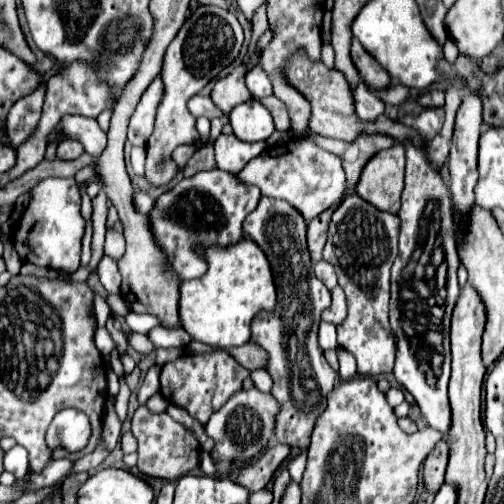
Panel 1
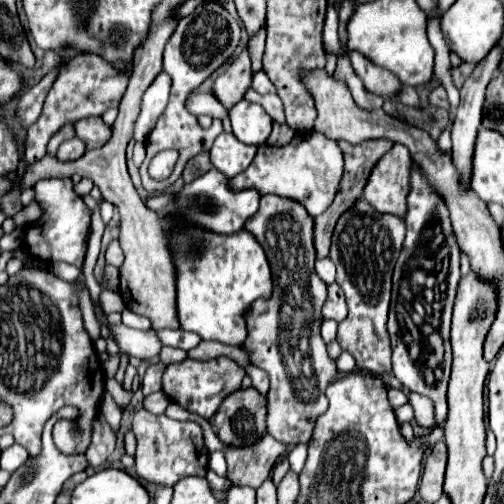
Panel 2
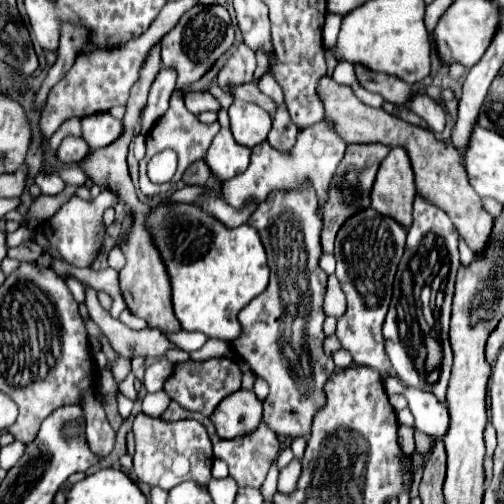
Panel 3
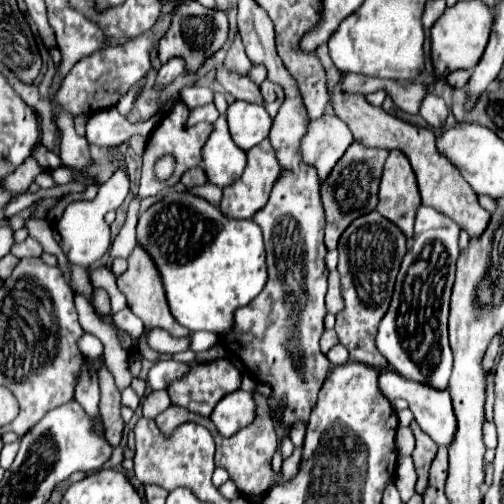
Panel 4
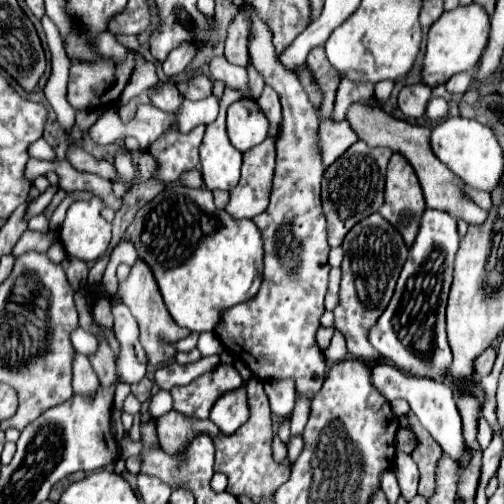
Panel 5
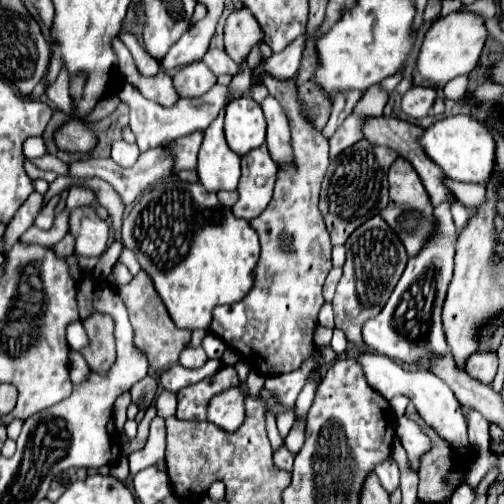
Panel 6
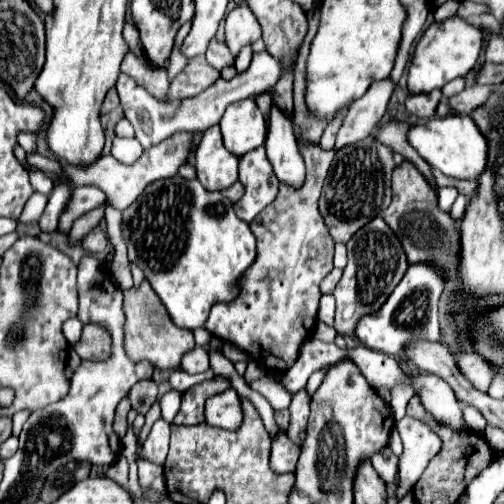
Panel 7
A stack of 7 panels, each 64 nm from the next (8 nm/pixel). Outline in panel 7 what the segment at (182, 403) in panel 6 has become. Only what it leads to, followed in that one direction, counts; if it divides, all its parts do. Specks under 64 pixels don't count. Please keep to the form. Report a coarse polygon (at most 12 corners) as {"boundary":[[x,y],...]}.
{"boundary":[[224,378],[198,384],[182,398],[174,424],[202,424],[204,402],[230,388]]}

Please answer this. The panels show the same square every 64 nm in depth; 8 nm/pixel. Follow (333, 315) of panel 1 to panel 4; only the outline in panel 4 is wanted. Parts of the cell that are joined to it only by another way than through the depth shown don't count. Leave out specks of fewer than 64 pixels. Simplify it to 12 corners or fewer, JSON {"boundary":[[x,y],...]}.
{"boundary":[[340,274],[328,276],[326,310],[338,314],[344,308],[340,294]]}

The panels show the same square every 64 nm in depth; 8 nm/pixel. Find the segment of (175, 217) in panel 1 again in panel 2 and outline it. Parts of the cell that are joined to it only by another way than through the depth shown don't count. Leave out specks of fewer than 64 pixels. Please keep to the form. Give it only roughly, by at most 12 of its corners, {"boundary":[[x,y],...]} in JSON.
{"boundary":[[216,168],[178,190],[170,208],[218,234],[258,210],[256,190],[230,192]]}

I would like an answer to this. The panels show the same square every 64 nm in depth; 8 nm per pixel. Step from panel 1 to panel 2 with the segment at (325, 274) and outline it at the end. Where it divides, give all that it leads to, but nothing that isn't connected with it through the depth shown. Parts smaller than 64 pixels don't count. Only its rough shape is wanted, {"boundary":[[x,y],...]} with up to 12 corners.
{"boundary":[[330,258],[316,260],[316,272],[326,284],[334,282]]}

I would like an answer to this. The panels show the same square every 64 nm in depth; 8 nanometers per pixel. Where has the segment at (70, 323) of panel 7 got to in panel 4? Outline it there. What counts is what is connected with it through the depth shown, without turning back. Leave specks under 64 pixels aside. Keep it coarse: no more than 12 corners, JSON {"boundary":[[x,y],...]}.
{"boundary":[[92,334],[78,340],[86,360],[102,354],[102,342]]}

